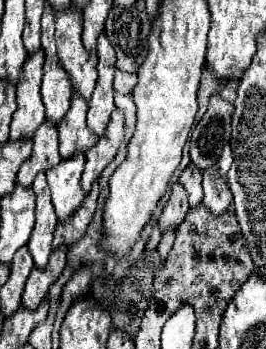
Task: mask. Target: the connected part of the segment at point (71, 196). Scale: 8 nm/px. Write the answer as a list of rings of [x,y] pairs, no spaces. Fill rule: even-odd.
[[[76,151],[70,159],[62,159],[56,167],[46,171],[46,179],[52,189],[52,203],[60,221],[66,219],[64,215],[70,215],[70,211],[74,211],[74,207],[78,207],[86,195],[80,185],[82,169],[84,155],[82,151]]]

